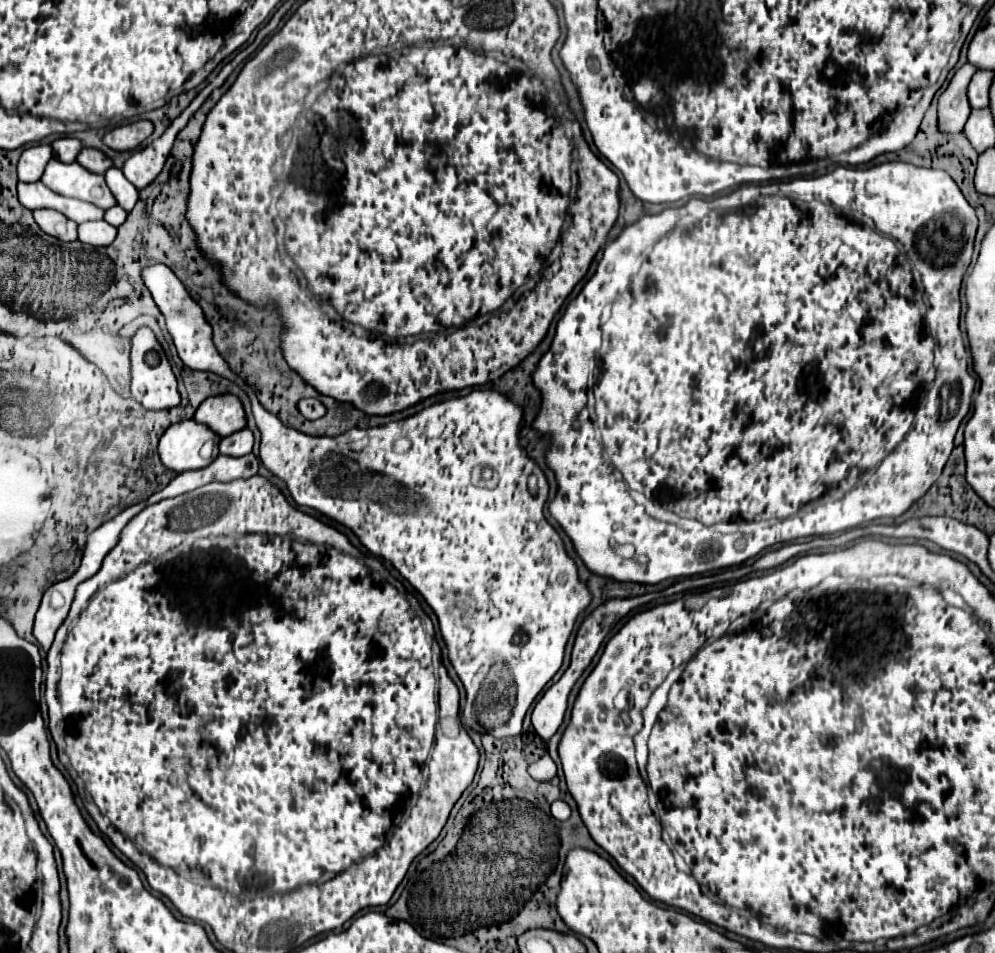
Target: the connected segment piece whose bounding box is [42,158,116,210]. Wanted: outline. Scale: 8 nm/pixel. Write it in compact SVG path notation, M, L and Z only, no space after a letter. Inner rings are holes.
M52 158L42 174L42 182L56 194L78 198L78 200L96 204L98 208L104 208L104 210L116 206L116 198L106 186L104 176L88 172L78 162L64 164Z

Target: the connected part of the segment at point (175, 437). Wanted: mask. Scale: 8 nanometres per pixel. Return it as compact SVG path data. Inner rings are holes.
M184 420L170 426L164 432L164 436L160 438L158 452L166 468L174 472L186 472L208 466L218 456L218 442L220 436L212 432L208 426L198 424L194 420ZM208 441L214 443L214 454L212 451L210 458L204 458L200 451Z

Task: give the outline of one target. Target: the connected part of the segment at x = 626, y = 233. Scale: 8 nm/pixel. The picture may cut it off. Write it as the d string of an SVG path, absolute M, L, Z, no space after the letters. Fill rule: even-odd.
M886 162L886 164L880 164L880 166L872 166L872 168L844 168L844 166L838 166L838 168L836 168L836 170L834 170L834 172L827 172L827 173L826 173L826 174L824 174L824 175L822 175L822 176L820 176L820 178L810 178L810 180L802 180L802 178L800 178L800 180L790 180L790 182L770 182L770 184L760 184L760 186L756 186L756 184L746 184L746 186L740 186L740 188L736 188L736 190L734 190L734 192L730 192L730 194L724 194L724 196L718 196L718 198L712 198L712 200L700 200L700 198L694 198L694 200L690 200L690 202L688 202L688 204L686 204L686 206L682 206L682 208L668 208L668 210L664 210L664 212L662 212L662 214L654 214L654 216L644 216L644 218L640 218L640 220L638 220L638 222L634 222L634 224L632 224L632 226L628 226L628 228L624 228L624 230L622 230L622 234L620 234L620 236L618 236L618 238L616 238L616 240L614 240L614 242L612 242L612 244L610 244L610 246L608 246L608 248L606 248L606 250L604 250L604 258L602 258L602 260L600 260L600 264L598 264L598 270L596 270L596 274L594 274L594 276L592 276L592 278L590 278L590 280L588 280L588 282L586 282L586 286L584 286L584 287L583 287L583 289L582 289L582 292L580 292L580 293L579 293L579 295L578 295L578 296L576 296L576 298L574 298L574 300L572 300L572 302L570 302L570 304L568 304L568 308L566 308L566 312L564 312L564 316L562 316L562 318L560 318L560 322L558 322L558 328L556 328L556 336L554 336L554 340L552 340L552 346L550 346L550 350L548 350L548 352L546 352L546 354L544 354L544 356L542 356L542 360L540 360L540 364L538 364L538 368L536 368L536 372L534 372L534 378L532 378L532 380L534 380L534 386L536 386L536 388L538 388L538 390L540 390L540 396L542 396L542 404L540 404L540 410L538 410L538 416L536 416L536 418L534 418L534 422L532 422L532 428L534 428L534 430L536 430L536 432L538 432L538 434L540 434L540 436L548 436L548 438L550 438L550 446L548 446L548 452L546 452L546 466L548 466L548 468L550 468L550 470L552 470L552 472L554 472L554 476L556 476L556 482L558 482L558 492L556 492L556 496L554 496L554 500L552 500L552 502L550 502L550 506L548 506L548 510L550 510L550 514L552 514L552 518L554 518L554 520L556 520L556 522L558 522L558 524L560 524L560 526L562 526L562 530L564 530L564 532L566 532L566 534L568 534L568 538L570 538L570 540L572 540L572 544L574 544L574 550L576 550L576 554L578 554L578 556L580 556L580 558L582 558L582 562L584 562L584 564L586 564L586 566L588 566L588 570L590 570L590 572L592 572L592 574L598 574L598 576L608 576L608 578L614 578L614 580L618 580L618 582L640 582L640 584L658 584L658 582L662 582L662 580L668 580L668 578L688 578L688 576L696 576L696 574L706 574L706 572L714 572L714 570L720 570L720 568L730 568L730 566L738 566L738 564L742 564L742 562L746 562L746 560L748 560L748 558L754 558L754 556L758 556L758 554L760 554L760 552L762 552L762 550L766 550L766 548L770 548L770 546L774 546L774 544L782 544L782 542L789 542L789 543L802 543L802 542L810 542L810 540L814 540L814 538L836 538L836 536L837 536L837 535L835 535L835 536L831 536L831 537L827 537L827 534L836 534L836 532L844 532L844 530L852 530L852 528L856 528L856 526L862 526L862 524L866 524L866 522L872 522L872 520L876 520L876 518L888 518L888 516L890 516L890 518L896 518L896 516L902 516L902 514L904 514L904 512L906 512L906 510L908 510L908 508L910 508L910 506L912 506L912 504L914 504L914 502L916 502L916 500L920 500L920 498L922 498L922 496L924 496L924 494L926 494L926 492L928 492L928 490L930 490L930 486L932 486L932 484L934 484L934 482L936 482L936 480L938 480L938 476L940 476L940 474L942 474L942 468L944 468L944 464L946 464L946 460L948 460L948 456L950 456L950 452L952 452L952 448L954 448L954 436L956 436L956 430L958 430L958 426L960 426L960 422L962 422L962 420L964 420L964 416L966 416L966 414L968 414L968 410L970 410L970 396L972 396L972 392L974 392L974 384L976 384L976 380L974 380L974 378L972 378L972 376L968 376L968 358L970 358L970 356L968 356L968 352L966 352L966 348L964 348L964 340L962 340L962 332L960 332L960 328L958 328L958 322L960 322L960 284L962 284L962 276L964 276L964 272L966 272L966 268L968 268L968 266L970 266L970 260L972 260L972 250L974 250L974 236L976 236L976 228L978 228L978 218L976 218L976 212L974 212L974 208L972 208L972 206L970 206L970 204L968 204L968 200L966 200L966 198L964 198L964 194L962 194L962 192L960 192L960 188L958 188L958 184L956 184L956 182L954 182L954 180L952 180L952 178L950 178L950 176L948 176L948 174L946 174L946 172L944 172L944 170L928 170L928 168L918 168L918 166L912 166L912 164L904 164L904 162ZM862 216L864 216L864 218L870 218L870 220L872 220L872 222L874 222L874 226L870 226L870 224L866 224L866 220L862 220ZM894 240L898 240L898 242L900 242L900 244L902 244L902 248L904 248L904 254L900 254L900 250L898 250L898 248L896 248L896 244L894 244ZM910 264L914 264L914 268L916 268L916 270L918 270L918 272L920 272L920 276L922 276L922 285L923 285L923 288L925 288L925 289L924 289L924 292L923 292L923 295L924 295L924 300L925 300L925 302L926 302L926 304L927 304L927 311L926 311L926 304L924 304L924 300L922 300L922 294L920 294L920 292L918 292L918 288L916 288L916 284L914 284L914 278L912 278L912 270L910 270ZM578 306L588 306L588 308L584 308L584 312L580 312L580 314L578 314ZM590 374L591 374L591 376L593 376L593 382L596 382L596 384L594 384L594 394L593 394L593 390L592 390L592 387L593 387L593 385L592 385L592 384L589 384L589 387L588 387L588 389L587 389L587 408L586 408L586 386L588 386L588 376L590 376ZM649 498L652 498L652 500L656 500L656 502L657 502L657 508L649 508L649 506L648 506L648 505L649 505L649 503L651 503L651 501L652 501L652 500L651 500L651 499L649 499Z

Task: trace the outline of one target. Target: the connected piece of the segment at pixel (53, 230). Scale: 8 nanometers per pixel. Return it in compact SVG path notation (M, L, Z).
M34 210L34 220L46 234L50 234L58 240L64 240L64 242L76 240L78 224L72 222L70 218L66 218L58 210Z

